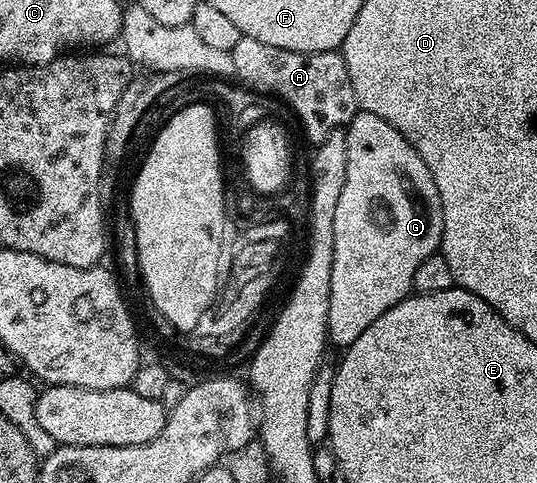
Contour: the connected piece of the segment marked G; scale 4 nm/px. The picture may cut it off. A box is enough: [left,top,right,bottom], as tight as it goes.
[326,112,442,347]

